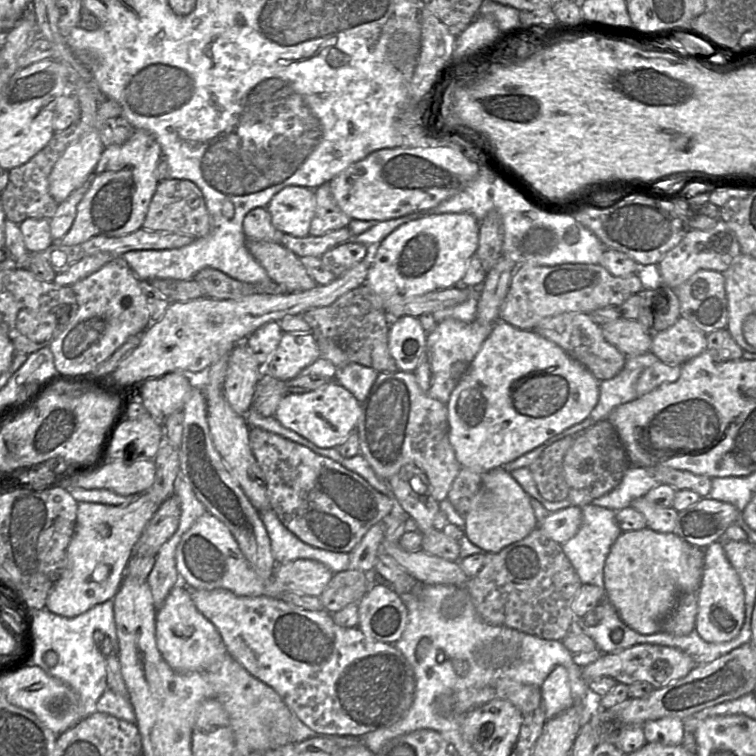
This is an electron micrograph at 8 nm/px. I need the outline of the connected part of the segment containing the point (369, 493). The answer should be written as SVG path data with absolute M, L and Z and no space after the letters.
M250 427L249 444L266 481L270 509L290 532L310 546L349 554L369 529L395 507L391 494L380 493L360 475L341 464L278 434Z

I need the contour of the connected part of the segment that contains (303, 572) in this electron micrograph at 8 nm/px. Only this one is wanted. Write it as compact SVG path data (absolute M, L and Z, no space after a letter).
M297 559L277 564L273 577L287 591L318 597L330 582L333 574L328 567L318 561Z

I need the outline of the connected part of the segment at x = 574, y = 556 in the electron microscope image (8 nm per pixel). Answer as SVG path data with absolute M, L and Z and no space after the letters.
M587 504L582 509L582 524L570 540L562 544L562 550L576 570L582 584L592 584L604 589L604 565L608 553L622 533L616 519L616 511Z

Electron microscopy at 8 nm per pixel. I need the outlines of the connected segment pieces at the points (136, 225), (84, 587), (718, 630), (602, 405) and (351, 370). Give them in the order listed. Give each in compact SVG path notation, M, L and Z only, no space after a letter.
M136 129L123 144L104 147L89 188L77 206L70 229L55 242L72 246L93 236L119 237L142 228L149 204L160 182L157 177L157 162L161 154L162 148L155 137L143 129Z
M150 488L123 506L79 502L66 565L48 594L45 608L59 616L73 618L112 599L125 576L135 543L162 503Z
M713 542L704 549L703 577L698 593L698 634L711 643L723 643L734 639L744 624L745 595L740 579L730 564L721 542Z
M653 353L627 356L622 370L613 378L600 382L599 399L588 418L594 421L606 420L617 406L637 398L636 384L641 373L661 361Z
M349 363L336 369L334 381L345 387L351 394L362 403L368 396L378 372L372 368Z

